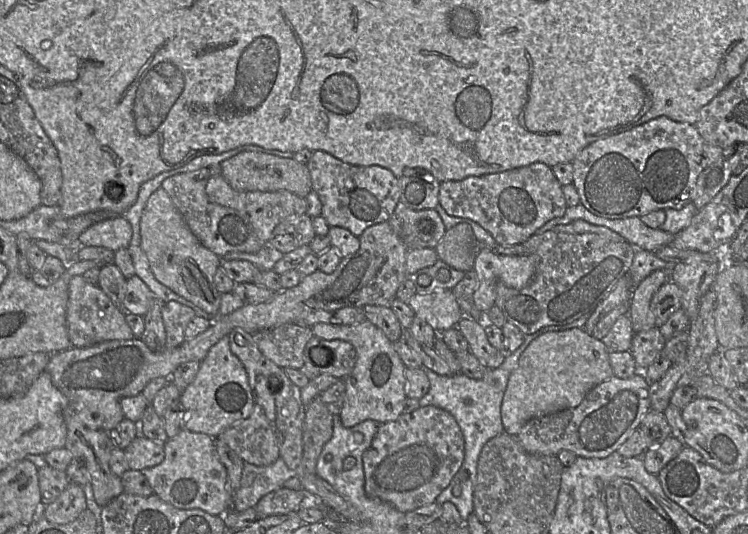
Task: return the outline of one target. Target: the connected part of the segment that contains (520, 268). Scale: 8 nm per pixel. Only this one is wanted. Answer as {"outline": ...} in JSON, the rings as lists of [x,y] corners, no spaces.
{"outline":[[[484,248],[477,251],[473,270],[477,275],[474,304],[480,313],[486,314],[495,305],[497,283],[524,288],[536,273],[536,262],[530,255],[505,256]]]}

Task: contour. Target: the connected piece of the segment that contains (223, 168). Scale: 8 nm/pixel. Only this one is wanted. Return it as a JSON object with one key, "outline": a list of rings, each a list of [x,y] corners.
{"outline":[[[238,153],[219,164],[220,174],[237,191],[289,191],[305,198],[312,190],[312,182],[305,164],[296,162],[292,157],[273,156],[263,153]]]}

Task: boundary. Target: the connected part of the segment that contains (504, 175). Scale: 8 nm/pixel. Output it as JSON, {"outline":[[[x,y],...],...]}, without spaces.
{"outline":[[[533,163],[529,166],[484,176],[470,176],[461,181],[441,182],[438,200],[447,214],[476,222],[489,232],[497,244],[502,246],[525,242],[549,220],[563,216],[567,208],[562,185],[556,179],[552,168],[543,163]]]}

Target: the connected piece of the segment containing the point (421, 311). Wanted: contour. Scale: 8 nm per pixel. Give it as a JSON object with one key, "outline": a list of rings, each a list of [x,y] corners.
{"outline":[[[435,289],[428,294],[415,293],[407,302],[414,316],[440,332],[456,326],[463,317],[462,310],[449,289]]]}

